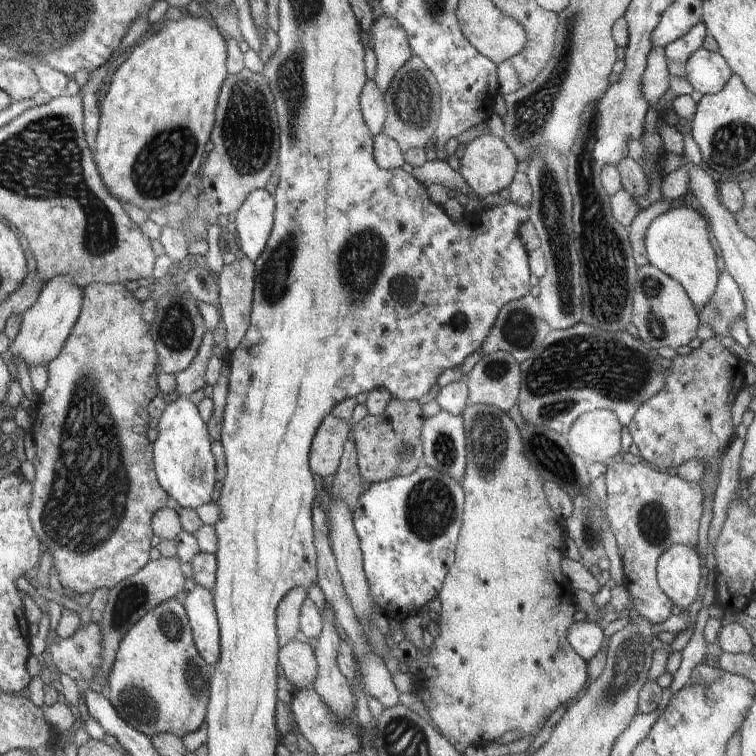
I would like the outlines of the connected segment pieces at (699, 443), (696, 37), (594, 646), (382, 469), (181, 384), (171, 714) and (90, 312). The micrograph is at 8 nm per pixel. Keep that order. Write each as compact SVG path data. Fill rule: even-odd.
M717 337L704 340L700 347L692 349L687 355L678 355L672 359L672 366L666 368L666 380L664 388L648 398L634 414L632 422L627 426L634 444L646 464L650 464L658 471L666 471L668 468L678 468L690 460L698 460L704 470L718 460L722 464L722 458L726 448L731 444L735 436L735 428L732 424L730 410L734 404L736 395L746 386L744 367L746 362L736 357L717 339Z
M700 21L688 34L665 46L666 66L669 76L686 78L686 61L693 52L703 47L704 38L708 35L706 26Z
M576 621L568 626L568 644L574 647L574 652L588 662L594 658L602 648L606 635L602 632L602 627L595 622Z
M392 398L382 414L366 415L352 425L352 438L356 443L361 478L370 484L376 484L392 478L410 476L418 468L424 467L422 427L426 419L418 401Z
M207 330L192 364L184 372L175 374L178 394L190 397L196 390L203 389L207 385L204 374L206 374L206 367L212 354L214 354L214 334Z
M172 598L152 608L124 635L112 665L112 672L108 676L105 694L110 704L116 708L116 712L120 714L120 718L132 728L146 734L148 723L150 734L148 738L164 733L181 738L188 733L196 732L206 720L209 701L208 681L211 676L214 676L214 670L208 666L195 647L184 605L176 598Z
M93 282L86 286L83 291L84 298L80 316L78 316L78 320L70 336L68 336L62 352L47 366L48 386L46 390L39 395L38 402L30 408L33 418L30 432L33 436L34 444L36 444L36 458L33 461L36 480L34 480L34 484L31 484L33 490L32 504L28 506L30 524L32 524L40 544L52 556L54 572L56 572L60 584L63 588L70 588L72 592L78 592L78 594L94 592L98 588L111 589L113 586L120 584L125 578L136 574L141 568L144 568L151 561L149 557L150 540L154 536L151 527L152 516L157 510L166 507L166 504L168 504L168 493L160 486L154 470L152 442L146 436L150 420L150 415L146 412L146 404L150 404L160 392L156 380L156 368L159 364L158 352L154 340L150 336L150 330L148 330L148 326L144 324L144 320L141 317L142 302L122 284L114 283L108 285Z

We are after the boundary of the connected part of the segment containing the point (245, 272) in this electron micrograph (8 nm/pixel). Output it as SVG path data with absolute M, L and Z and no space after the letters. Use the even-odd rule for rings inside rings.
M244 257L224 265L218 275L221 324L222 329L226 330L224 338L230 351L242 342L250 326L255 289L254 269L254 263Z

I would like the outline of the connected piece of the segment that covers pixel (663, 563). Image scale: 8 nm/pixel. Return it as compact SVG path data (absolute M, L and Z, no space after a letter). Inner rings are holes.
M683 544L670 546L660 555L656 570L662 592L680 610L687 610L698 596L702 578L702 564L696 549Z

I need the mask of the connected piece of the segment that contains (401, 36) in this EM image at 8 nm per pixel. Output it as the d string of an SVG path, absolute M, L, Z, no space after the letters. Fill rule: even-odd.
M382 14L373 22L374 54L377 58L376 75L373 81L384 94L396 76L396 72L412 58L412 50L404 28L392 16Z

